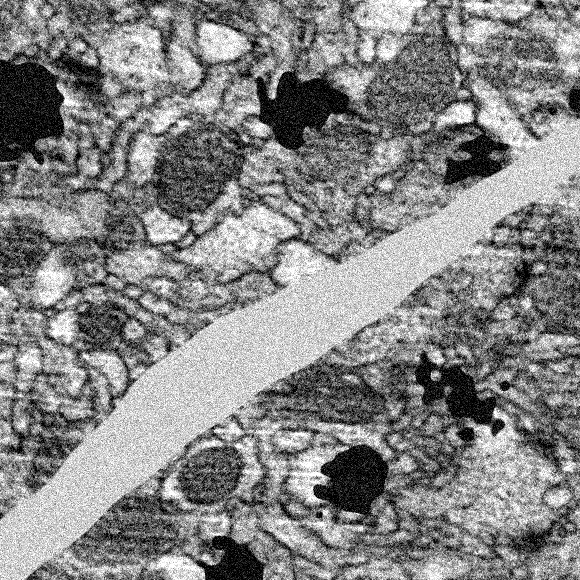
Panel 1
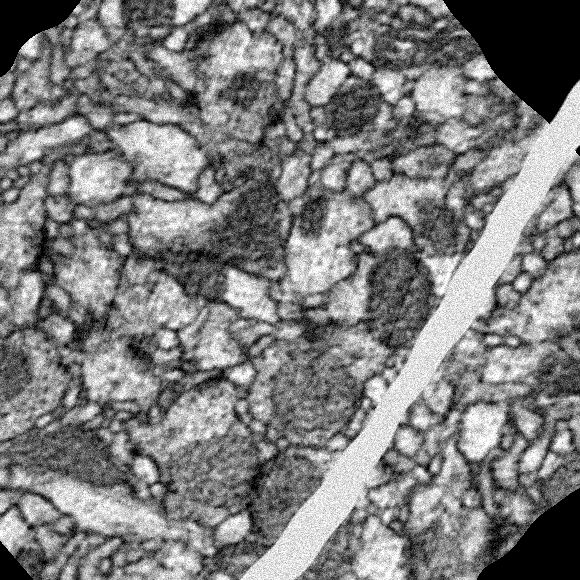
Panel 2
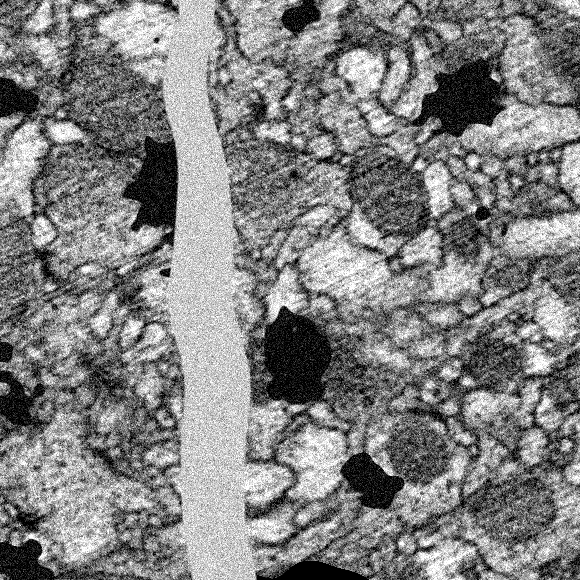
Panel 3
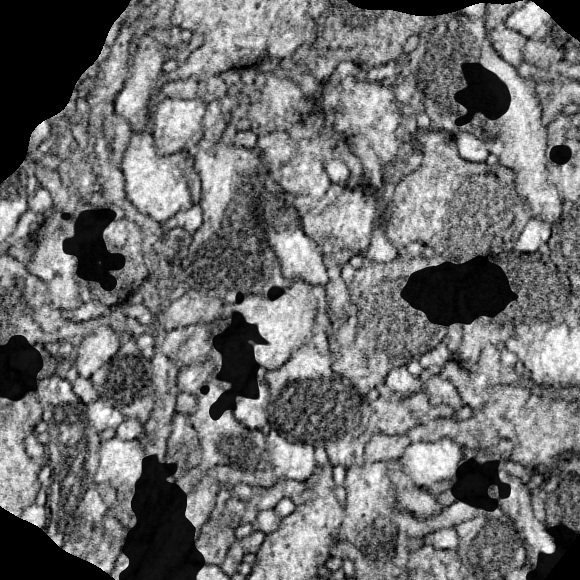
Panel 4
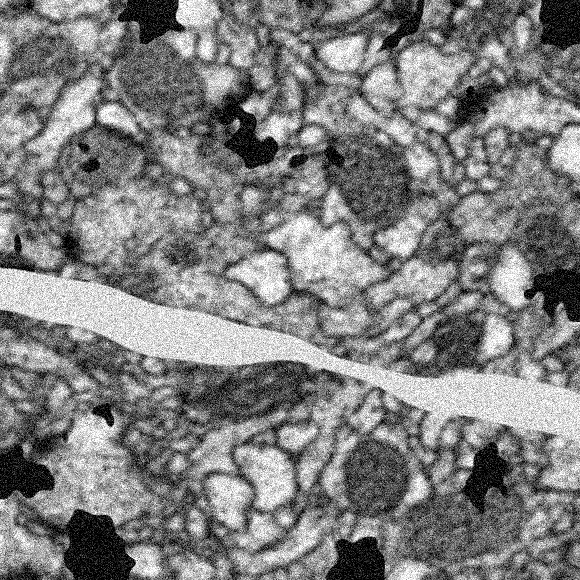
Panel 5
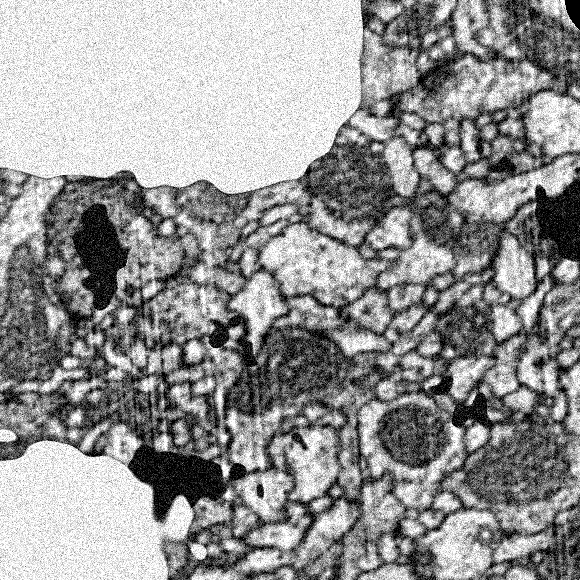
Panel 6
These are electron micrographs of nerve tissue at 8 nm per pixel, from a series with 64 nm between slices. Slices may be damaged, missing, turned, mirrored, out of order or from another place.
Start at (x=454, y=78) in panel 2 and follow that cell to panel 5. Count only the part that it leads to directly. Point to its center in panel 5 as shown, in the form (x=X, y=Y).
(x=511, y=280)

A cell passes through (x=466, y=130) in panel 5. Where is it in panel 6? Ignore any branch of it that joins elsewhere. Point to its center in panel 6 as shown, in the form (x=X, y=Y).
(x=434, y=133)

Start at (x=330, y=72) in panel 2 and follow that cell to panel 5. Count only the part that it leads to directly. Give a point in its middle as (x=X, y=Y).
(x=434, y=419)

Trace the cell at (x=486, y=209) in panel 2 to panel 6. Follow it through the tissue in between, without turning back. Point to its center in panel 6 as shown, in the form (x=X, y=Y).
(x=468, y=135)

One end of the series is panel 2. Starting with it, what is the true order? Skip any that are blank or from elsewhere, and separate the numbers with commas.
2, 4, 3, 6, 1, 5

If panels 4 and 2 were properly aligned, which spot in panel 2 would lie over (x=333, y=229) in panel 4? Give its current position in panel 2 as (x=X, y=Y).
(x=222, y=330)

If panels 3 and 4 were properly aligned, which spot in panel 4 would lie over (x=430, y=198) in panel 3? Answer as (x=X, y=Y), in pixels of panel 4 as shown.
(x=287, y=444)

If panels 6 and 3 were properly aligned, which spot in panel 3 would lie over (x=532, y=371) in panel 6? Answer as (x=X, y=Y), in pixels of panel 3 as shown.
(x=550, y=413)

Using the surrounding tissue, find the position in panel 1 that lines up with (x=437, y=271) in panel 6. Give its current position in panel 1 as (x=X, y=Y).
(x=122, y=271)

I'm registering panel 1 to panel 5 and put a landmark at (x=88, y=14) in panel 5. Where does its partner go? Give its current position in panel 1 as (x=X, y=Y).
(x=481, y=16)

